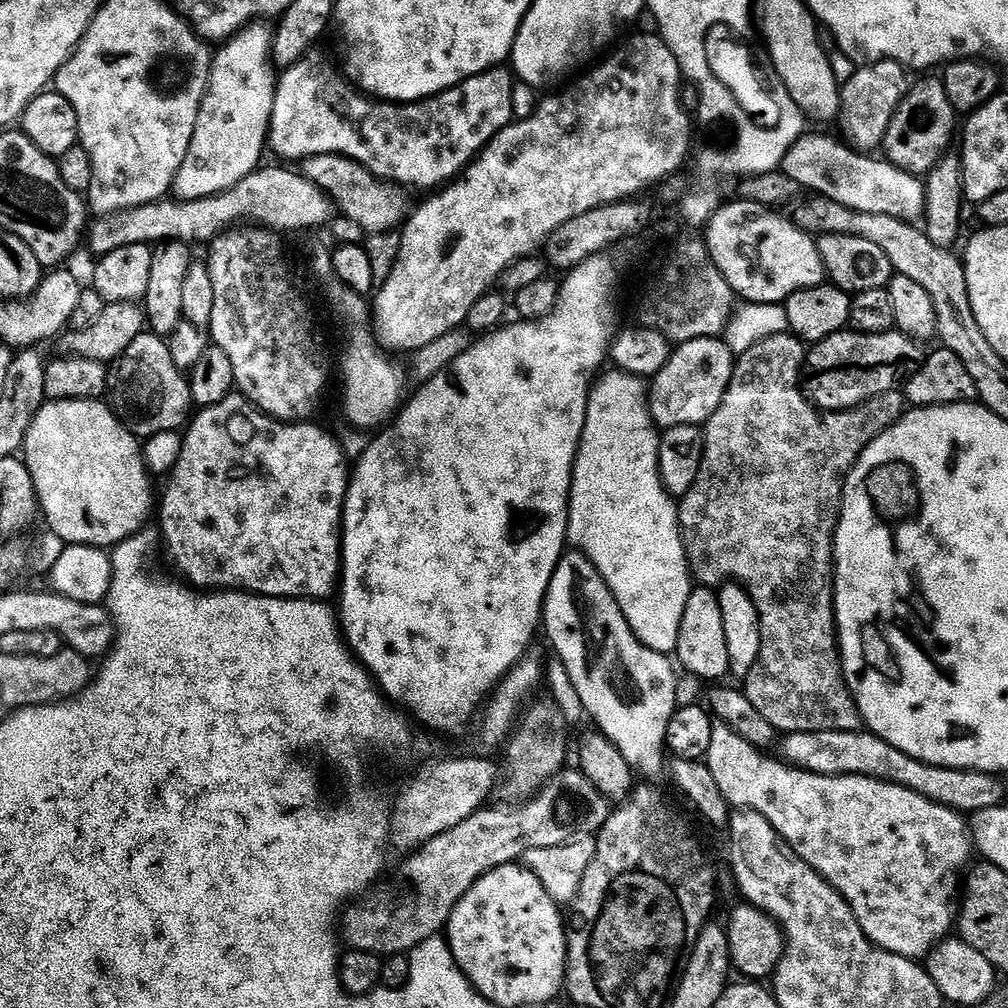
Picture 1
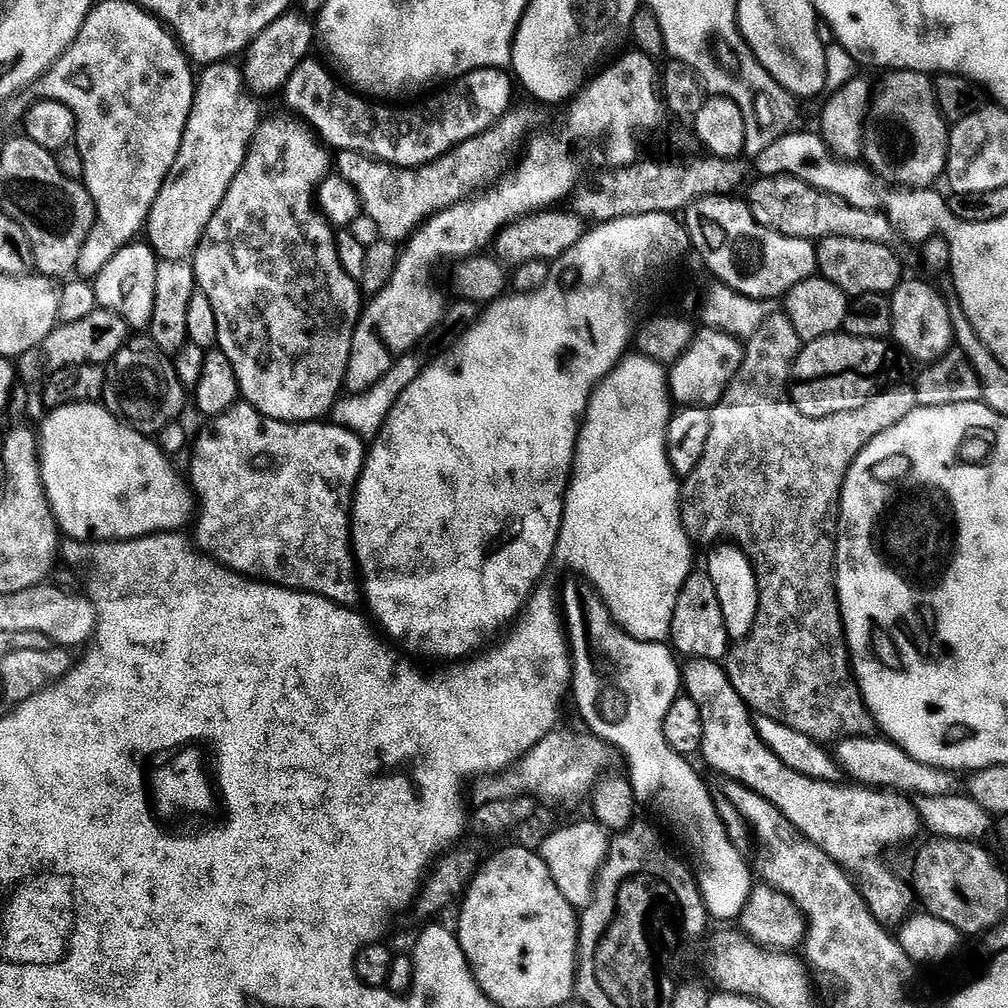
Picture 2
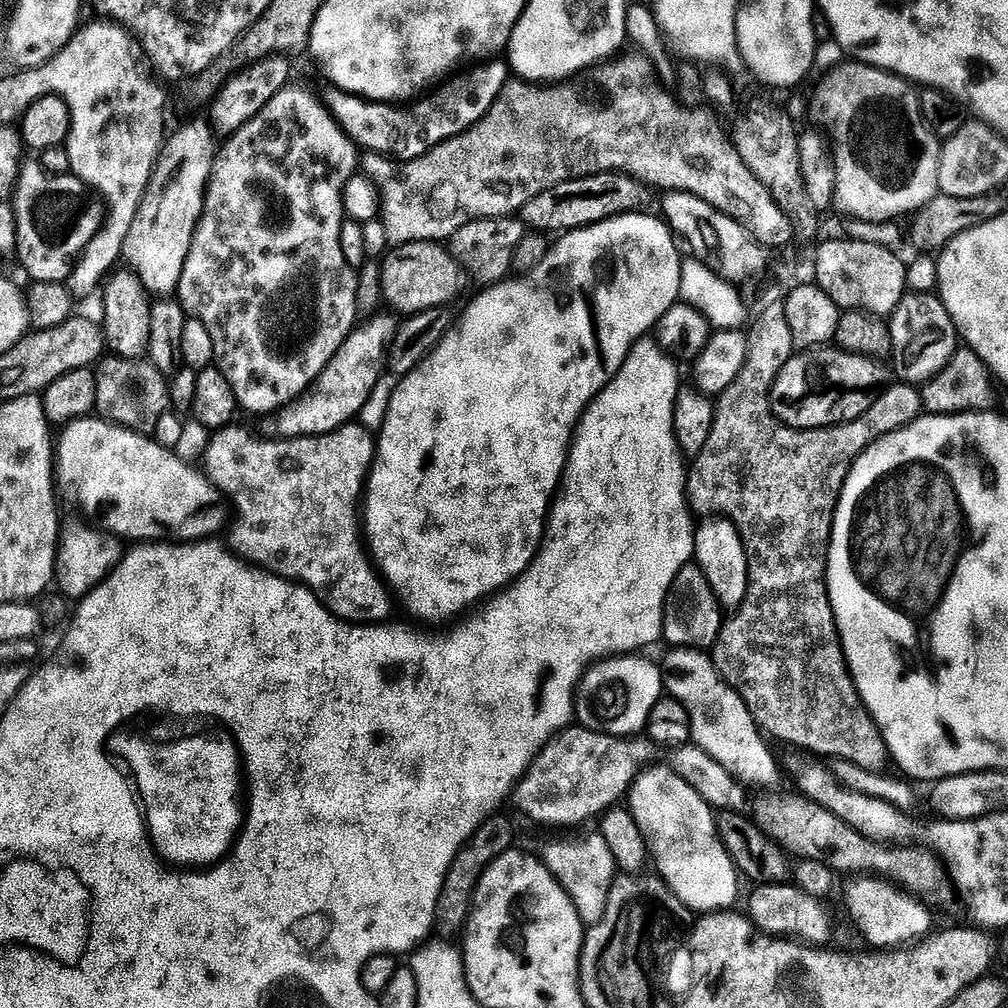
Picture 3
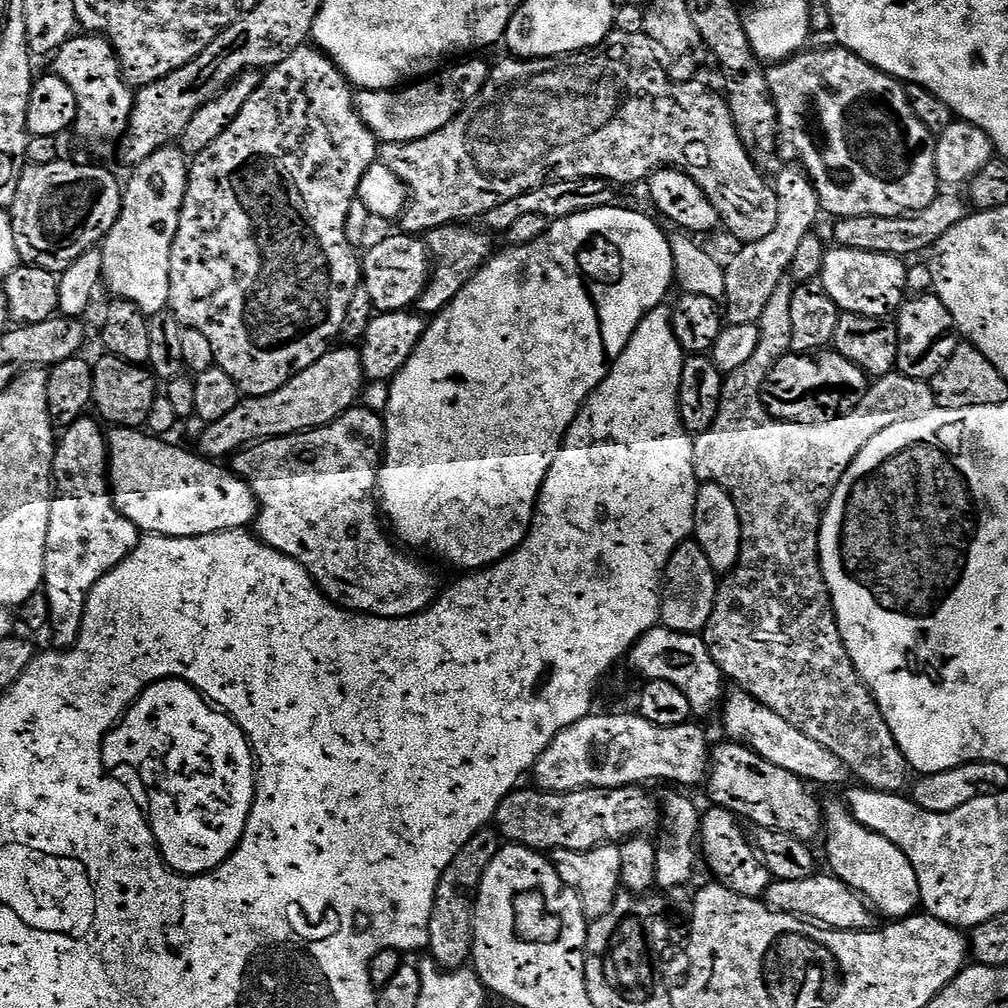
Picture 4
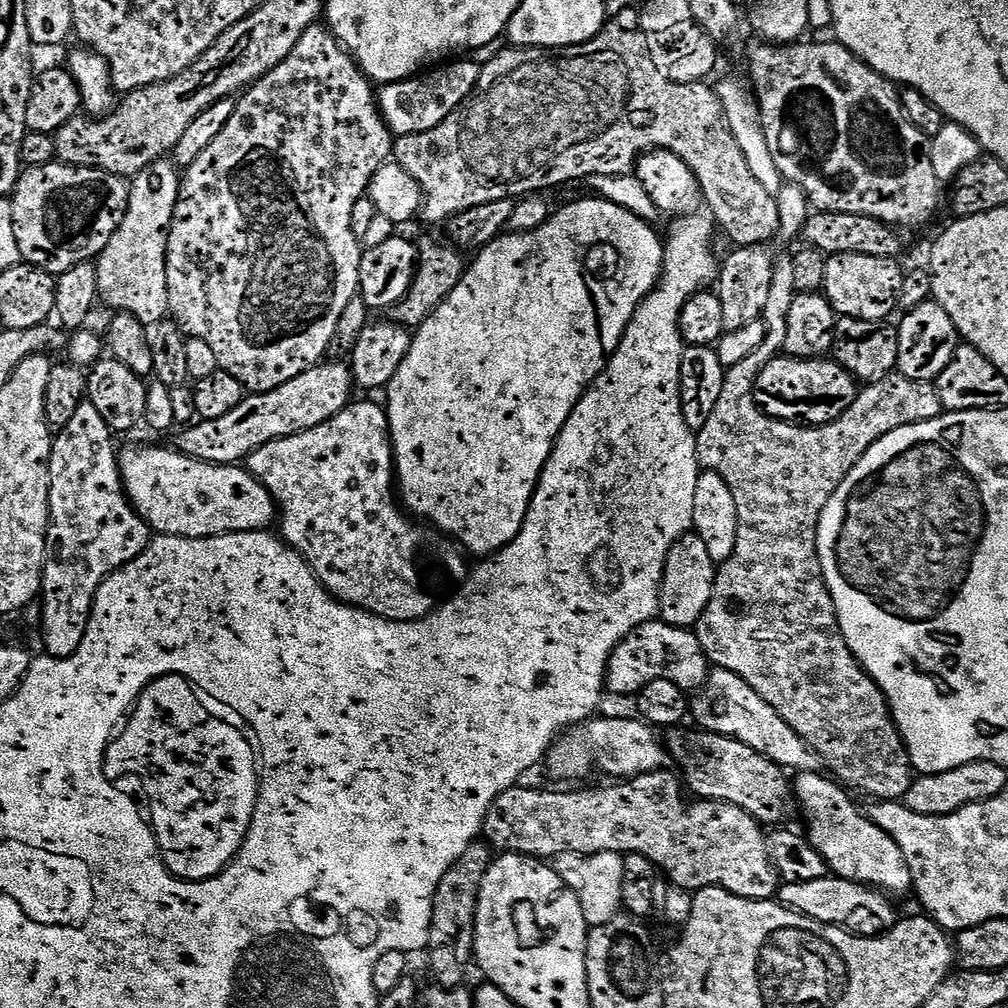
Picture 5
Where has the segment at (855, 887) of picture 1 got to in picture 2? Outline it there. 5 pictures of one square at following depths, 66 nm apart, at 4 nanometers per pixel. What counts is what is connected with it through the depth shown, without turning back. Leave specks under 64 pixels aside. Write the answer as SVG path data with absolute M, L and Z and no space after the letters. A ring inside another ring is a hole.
M688 660L683 665L683 691L698 706L702 714L702 746L700 752L704 760L716 772L729 776L729 781L742 784L752 792L758 793L766 802L776 807L777 813L783 816L799 835L816 844L840 868L854 878L861 896L868 904L869 911L876 921L885 926L899 925L913 911L914 892L907 883L904 884L888 869L888 864L880 860L880 855L895 844L904 844L922 832L920 813L915 803L907 795L891 790L877 790L875 787L851 786L844 788L839 783L818 781L804 777L784 765L783 762L763 744L756 733L753 717L744 699L734 690L727 671L712 660Z

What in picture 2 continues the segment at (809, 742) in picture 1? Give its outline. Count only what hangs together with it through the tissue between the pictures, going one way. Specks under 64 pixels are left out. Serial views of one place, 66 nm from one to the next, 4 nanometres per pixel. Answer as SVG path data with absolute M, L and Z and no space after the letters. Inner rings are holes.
M871 736L846 739L839 741L835 748L837 750L834 750L834 758L843 773L848 778L854 778L853 781L863 787L897 791L917 797L948 797L961 793L962 780L957 773L918 763L916 759L910 758L901 748L886 738Z

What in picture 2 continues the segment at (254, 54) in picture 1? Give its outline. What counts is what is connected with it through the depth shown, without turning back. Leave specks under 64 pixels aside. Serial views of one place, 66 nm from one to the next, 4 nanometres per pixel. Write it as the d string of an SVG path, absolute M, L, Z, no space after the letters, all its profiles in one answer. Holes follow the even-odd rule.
M220 61L207 65L201 71L178 157L151 207L144 227L146 232L152 228L165 234L204 232L210 218L221 205L230 182L244 165L252 139L262 122L262 115L256 104L258 102L247 92L243 71L233 64L231 61ZM176 200L180 200L180 204L176 204ZM156 212L160 212L160 216L156 216Z

